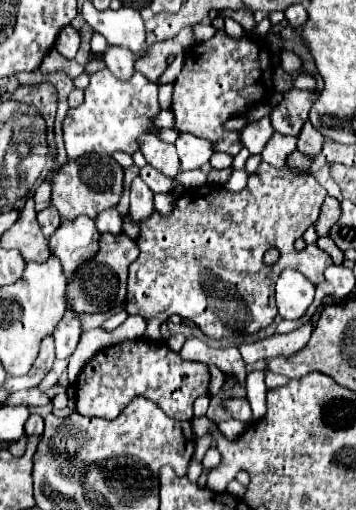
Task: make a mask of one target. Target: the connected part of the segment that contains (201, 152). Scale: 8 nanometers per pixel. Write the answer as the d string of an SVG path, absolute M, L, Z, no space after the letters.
M179 134L177 142L175 142L175 148L177 148L183 172L201 168L215 154L213 142L205 142L205 138L198 138L197 136L191 136L191 134Z

